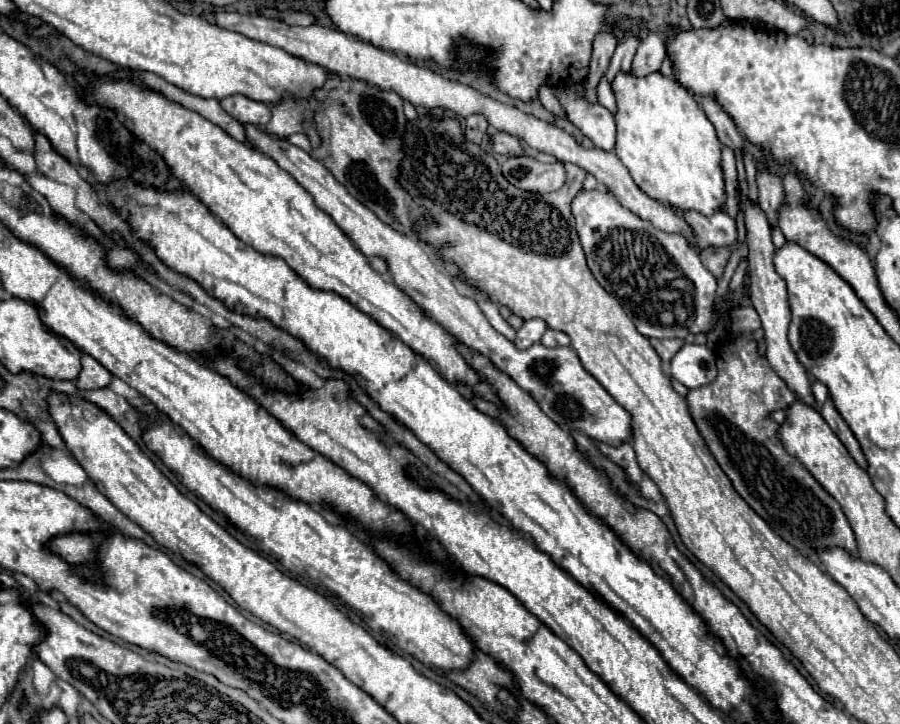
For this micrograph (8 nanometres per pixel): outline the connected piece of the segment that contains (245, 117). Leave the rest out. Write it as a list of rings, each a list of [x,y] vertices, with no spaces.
[[[231,96],[221,100],[221,108],[231,114],[241,124],[265,126],[271,120],[271,108],[263,106],[263,102],[251,102],[243,96]]]

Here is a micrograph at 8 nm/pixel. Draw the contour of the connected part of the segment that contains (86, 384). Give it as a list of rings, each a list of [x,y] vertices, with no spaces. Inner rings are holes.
[[[83,354],[81,372],[77,376],[75,386],[79,390],[95,390],[95,388],[105,388],[109,382],[111,382],[111,374],[95,358]]]

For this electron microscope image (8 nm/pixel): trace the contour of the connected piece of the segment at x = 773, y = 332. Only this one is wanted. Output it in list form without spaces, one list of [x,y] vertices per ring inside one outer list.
[[[751,202],[741,204],[741,208],[745,210],[745,226],[747,226],[747,246],[749,246],[749,274],[751,274],[751,302],[753,308],[757,310],[763,330],[765,330],[765,340],[767,340],[767,360],[771,364],[771,368],[779,374],[779,378],[783,378],[783,382],[789,386],[791,392],[797,394],[797,400],[807,404],[807,406],[815,406],[815,396],[811,392],[811,384],[807,378],[807,370],[803,368],[803,364],[797,360],[789,340],[787,340],[787,328],[791,322],[791,310],[789,310],[789,302],[787,302],[787,288],[783,278],[775,272],[773,266],[773,256],[775,256],[775,246],[771,242],[771,226],[763,214],[763,210],[759,206],[753,206]]]

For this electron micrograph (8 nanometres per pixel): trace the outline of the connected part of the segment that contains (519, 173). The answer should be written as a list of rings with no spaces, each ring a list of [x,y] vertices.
[[[531,156],[507,158],[501,162],[501,174],[519,190],[527,192],[555,192],[565,182],[565,168],[561,162],[543,164]]]

